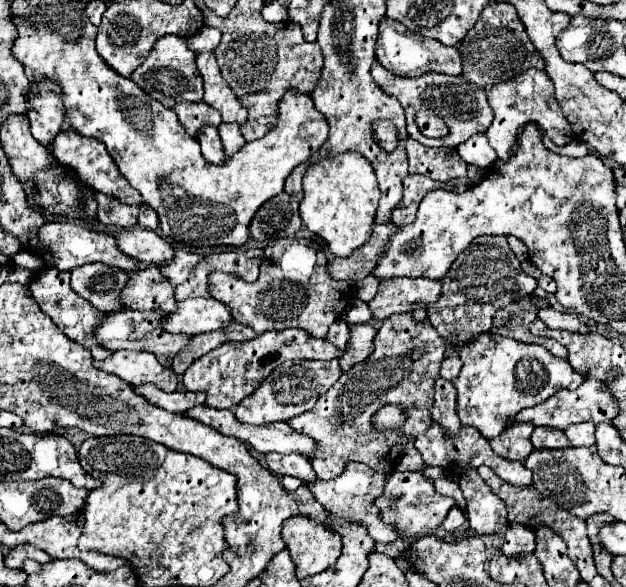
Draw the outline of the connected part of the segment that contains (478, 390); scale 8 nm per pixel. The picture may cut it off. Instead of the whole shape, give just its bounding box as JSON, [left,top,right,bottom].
[452,332,584,440]

